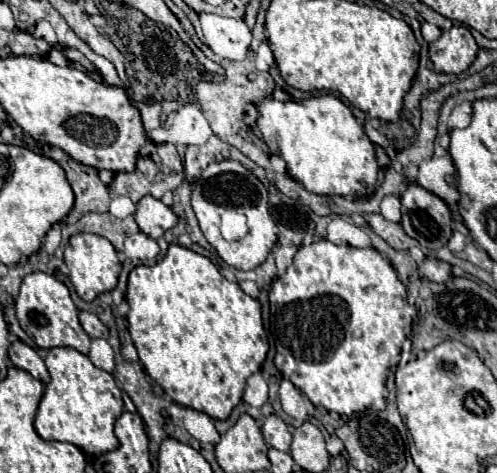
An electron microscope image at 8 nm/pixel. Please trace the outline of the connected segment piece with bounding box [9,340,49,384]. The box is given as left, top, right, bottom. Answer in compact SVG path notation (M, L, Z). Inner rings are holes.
M21 340L13 342L11 348L9 348L9 358L11 358L11 362L13 362L17 368L27 370L33 378L37 378L37 380L41 380L41 382L47 384L49 372L47 372L47 368L45 368L45 362L43 362L43 358L41 358L29 344L25 344L25 342L21 342Z

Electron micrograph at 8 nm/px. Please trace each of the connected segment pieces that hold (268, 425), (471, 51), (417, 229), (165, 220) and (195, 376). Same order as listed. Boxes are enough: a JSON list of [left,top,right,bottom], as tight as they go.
[[261,414,291,452],[429,24,479,74],[401,184,453,250],[135,196,177,238],[125,244,269,420]]

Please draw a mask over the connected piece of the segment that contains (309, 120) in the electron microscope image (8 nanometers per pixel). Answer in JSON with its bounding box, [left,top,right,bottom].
[257,94,379,196]

